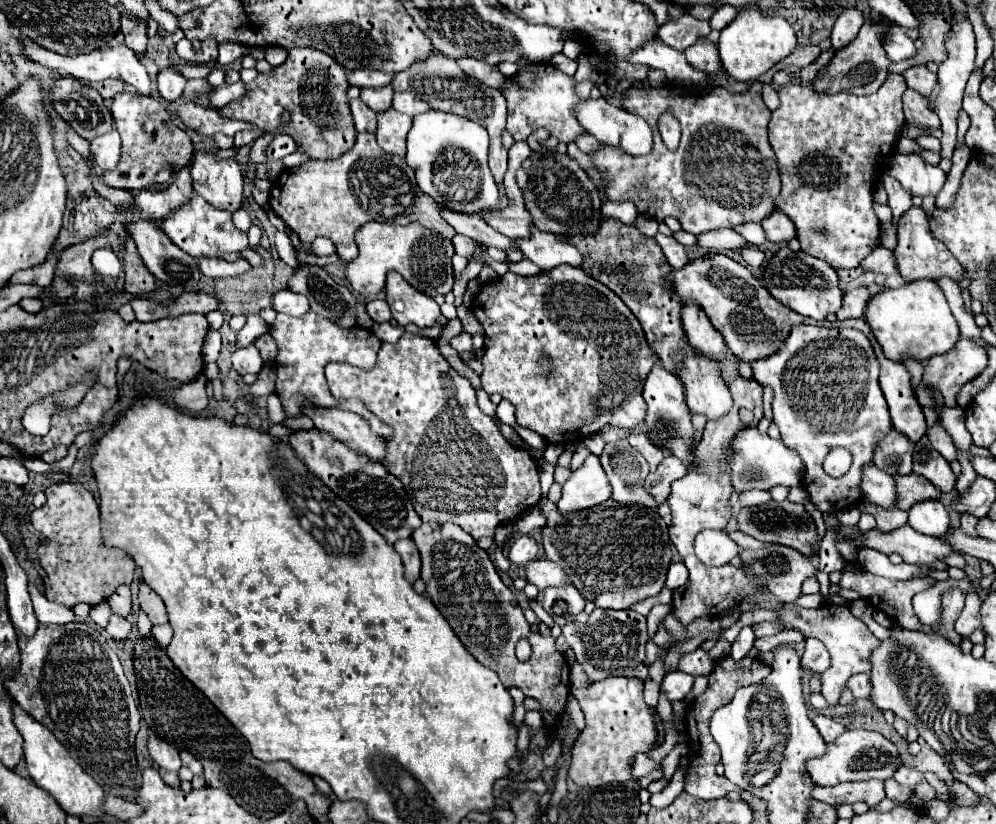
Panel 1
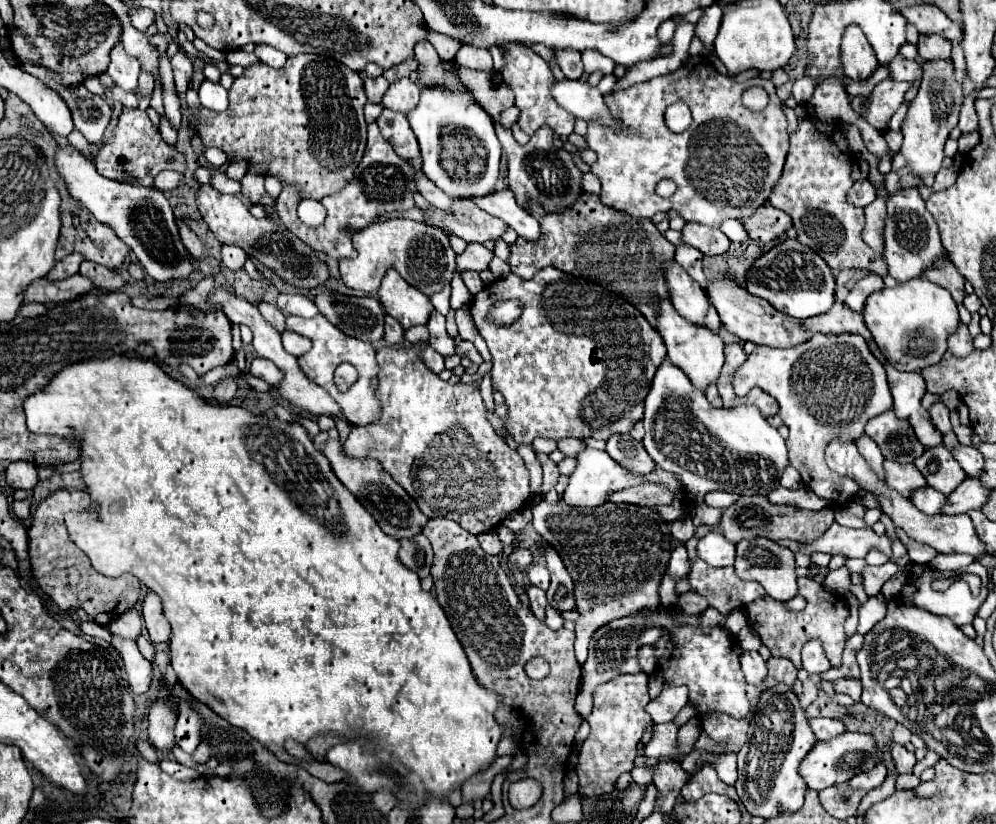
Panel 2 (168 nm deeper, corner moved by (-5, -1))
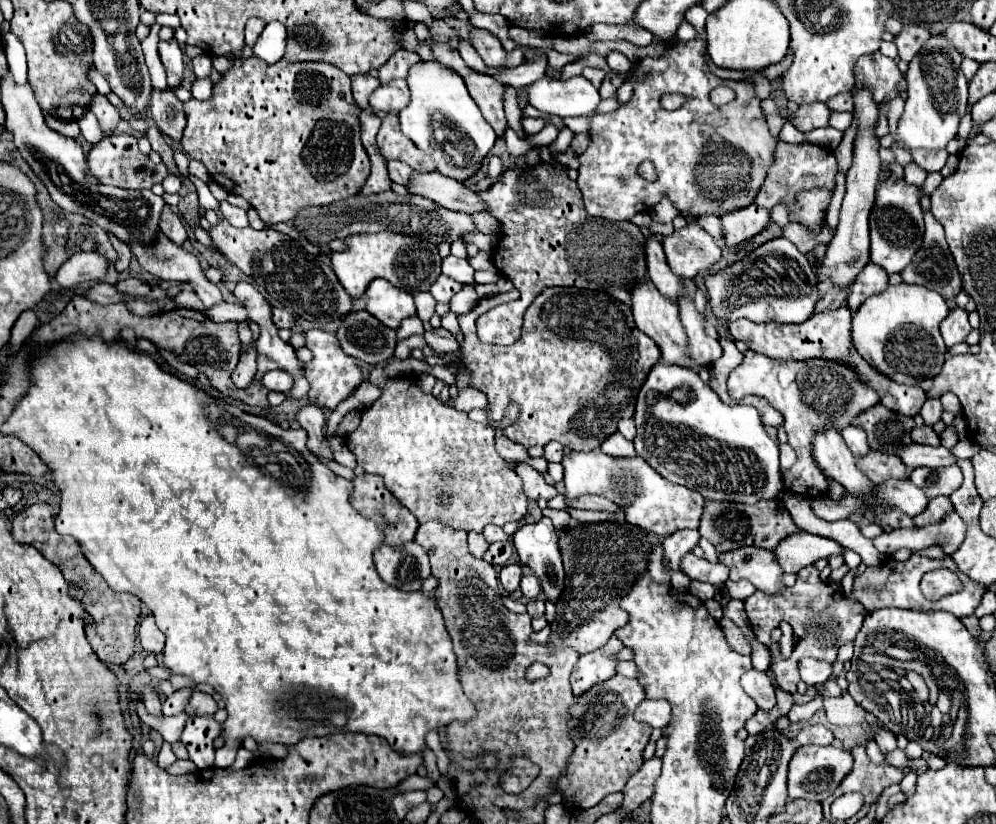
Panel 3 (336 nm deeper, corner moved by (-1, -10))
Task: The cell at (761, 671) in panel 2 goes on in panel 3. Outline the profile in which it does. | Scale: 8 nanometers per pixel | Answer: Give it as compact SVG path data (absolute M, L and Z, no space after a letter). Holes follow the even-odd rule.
M748 670L742 676L742 688L744 692L754 698L754 702L762 708L762 710L770 710L776 704L776 696L774 696L774 686L770 682L770 678L766 676L766 672L758 672L758 670Z

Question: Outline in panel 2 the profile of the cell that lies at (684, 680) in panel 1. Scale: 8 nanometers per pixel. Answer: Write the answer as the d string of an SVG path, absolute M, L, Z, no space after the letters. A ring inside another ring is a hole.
M684 685L666 687L666 689L662 689L662 693L656 699L652 699L646 705L646 711L650 713L654 723L668 723L678 715L678 711L686 703L688 703L688 693L686 693Z

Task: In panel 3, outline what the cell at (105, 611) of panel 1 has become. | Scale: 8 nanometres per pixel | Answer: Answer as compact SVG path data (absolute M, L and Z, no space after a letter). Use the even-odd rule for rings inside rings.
M138 698L134 704L136 704L136 714L138 714L138 718L140 718L146 726L158 730L166 742L176 742L176 740L180 740L180 734L182 734L184 722L186 722L186 716L184 716L184 714L180 714L180 716L165 716L164 720L156 720L156 717L150 716L150 714L146 712L142 698Z

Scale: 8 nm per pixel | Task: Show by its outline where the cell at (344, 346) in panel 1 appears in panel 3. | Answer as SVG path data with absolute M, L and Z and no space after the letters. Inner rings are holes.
M312 328L312 330L306 330L304 336L306 336L306 348L312 350L312 360L308 364L304 364L304 374L306 374L306 380L310 382L308 400L324 410L334 412L336 406L340 402L344 402L360 386L364 370L358 366L358 362L354 358L350 358L342 350L342 346L334 334Z

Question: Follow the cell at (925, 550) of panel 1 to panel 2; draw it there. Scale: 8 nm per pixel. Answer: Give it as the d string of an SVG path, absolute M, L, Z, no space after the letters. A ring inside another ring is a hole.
M832 523L832 527L822 537L802 545L802 549L796 553L796 565L808 567L810 555L816 551L824 551L830 555L844 555L844 557L866 557L866 553L872 547L878 547L886 555L890 555L888 535L880 537L870 527L868 529L850 529L850 527Z

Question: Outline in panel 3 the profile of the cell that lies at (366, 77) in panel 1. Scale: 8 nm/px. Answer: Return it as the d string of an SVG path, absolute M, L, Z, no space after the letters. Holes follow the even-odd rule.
M398 50L384 66L382 70L378 70L378 78L380 82L392 82L396 78L406 78L408 74L408 68L418 64L420 58L416 52L408 52L408 50Z

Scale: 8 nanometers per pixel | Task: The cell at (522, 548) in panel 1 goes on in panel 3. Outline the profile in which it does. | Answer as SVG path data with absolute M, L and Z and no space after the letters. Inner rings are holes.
M506 564L500 570L500 584L506 592L514 592L520 586L522 580L522 568L518 564Z

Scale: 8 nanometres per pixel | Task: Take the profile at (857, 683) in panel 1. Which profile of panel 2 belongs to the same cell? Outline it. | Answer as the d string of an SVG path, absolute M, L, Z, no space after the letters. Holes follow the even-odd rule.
M836 679L836 681L832 681L832 689L836 693L850 695L854 701L860 701L862 683L860 683L860 679Z

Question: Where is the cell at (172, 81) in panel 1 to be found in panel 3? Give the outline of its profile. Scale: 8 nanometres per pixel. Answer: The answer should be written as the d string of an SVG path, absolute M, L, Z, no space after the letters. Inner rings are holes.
M176 38L172 40L160 40L158 42L158 52L160 52L160 60L166 68L168 74L168 86L174 90L180 86L182 82L182 74L184 74L184 60L182 60L182 50L176 42Z

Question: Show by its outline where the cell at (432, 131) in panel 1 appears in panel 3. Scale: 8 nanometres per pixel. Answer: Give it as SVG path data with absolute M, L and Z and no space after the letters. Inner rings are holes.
M418 62L408 72L408 88L412 92L410 104L400 112L400 128L422 152L430 154L436 172L464 182L472 178L486 154L496 142L492 126L482 118L476 102L470 98L464 80L438 62Z

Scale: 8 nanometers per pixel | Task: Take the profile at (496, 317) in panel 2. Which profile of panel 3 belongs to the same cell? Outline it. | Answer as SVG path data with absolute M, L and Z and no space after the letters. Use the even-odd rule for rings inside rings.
M524 164L504 170L500 180L486 192L478 192L480 198L488 204L490 214L500 222L502 236L498 246L492 252L496 268L510 278L510 282L522 292L516 302L506 306L494 306L482 314L476 322L478 338L488 344L512 344L520 338L522 316L530 302L548 286L576 286L590 290L604 290L620 302L632 306L632 288L646 278L646 238L640 228L632 222L610 222L604 218L594 218L586 214L582 194L574 180L566 172L552 168L550 164L540 164L536 168L526 168Z

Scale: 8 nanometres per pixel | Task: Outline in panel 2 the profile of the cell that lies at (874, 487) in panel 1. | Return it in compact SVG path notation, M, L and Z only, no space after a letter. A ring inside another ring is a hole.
M862 435L862 437L856 439L856 447L858 447L860 455L866 459L866 463L870 465L870 469L872 469L880 479L884 479L884 473L882 473L884 457L882 457L878 445L876 445L868 435Z

